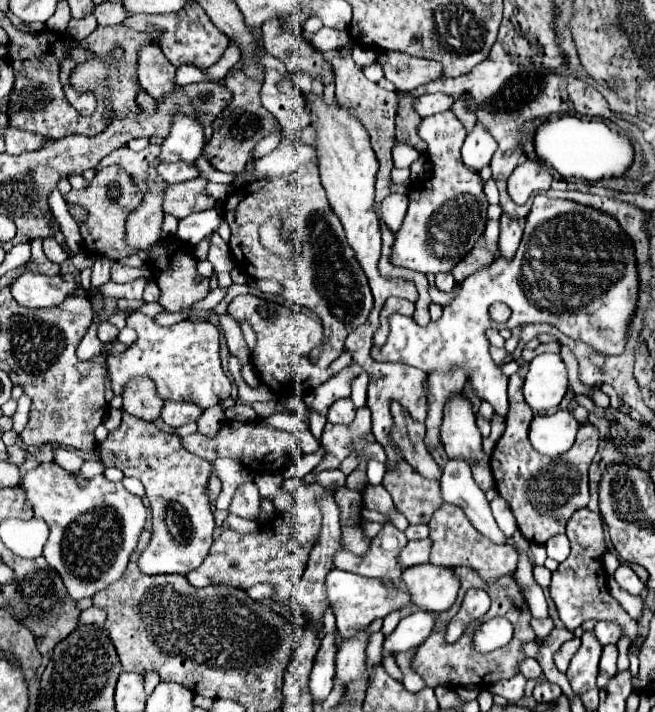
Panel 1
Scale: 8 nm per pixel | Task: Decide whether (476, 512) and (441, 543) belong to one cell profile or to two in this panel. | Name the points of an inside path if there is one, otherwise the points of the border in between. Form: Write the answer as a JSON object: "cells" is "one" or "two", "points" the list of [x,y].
{"cells":"two","points":[[443,503],[461,507],[470,523],[484,537],[493,541],[496,545],[507,544]]}

